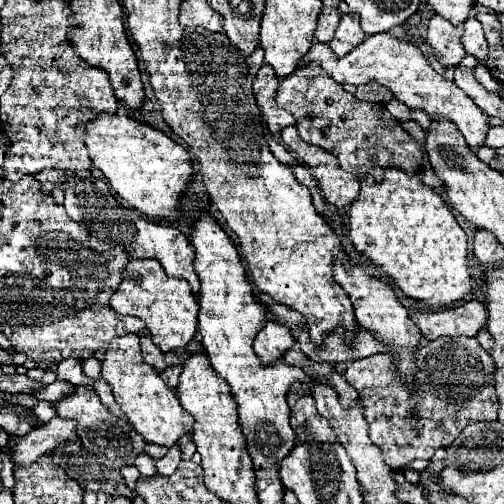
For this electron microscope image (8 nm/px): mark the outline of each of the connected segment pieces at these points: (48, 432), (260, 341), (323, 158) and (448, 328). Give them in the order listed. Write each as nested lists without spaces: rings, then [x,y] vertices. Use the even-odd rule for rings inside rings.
[[[55,414],[49,422],[41,424],[41,428],[33,428],[25,436],[15,436],[13,462],[27,466],[45,452],[51,452],[57,444],[65,444],[65,440],[77,440],[73,420],[61,420],[61,416]]]
[[[269,320],[261,332],[255,336],[255,354],[261,358],[263,364],[271,364],[283,356],[287,348],[295,344],[289,328]]]
[[[295,126],[283,128],[281,140],[285,148],[289,148],[303,166],[307,166],[313,174],[317,174],[317,180],[321,182],[321,190],[329,204],[341,208],[351,204],[359,196],[361,188],[359,178],[351,172],[341,170],[333,152],[325,152],[323,148],[303,142]]]
[[[471,300],[463,306],[437,312],[413,310],[413,322],[425,340],[437,340],[439,336],[475,336],[487,322],[487,310],[481,302]]]

